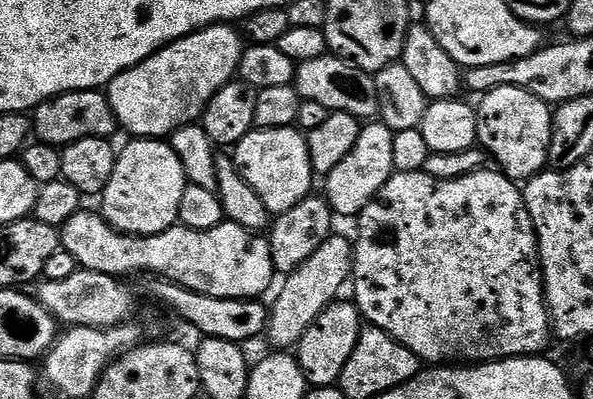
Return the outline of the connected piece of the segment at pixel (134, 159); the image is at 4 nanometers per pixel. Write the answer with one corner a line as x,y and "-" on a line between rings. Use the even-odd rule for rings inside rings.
137,138
128,142
132,143
119,148
114,173
99,200
99,210
104,220
124,235
157,235
177,226
188,175
171,142

